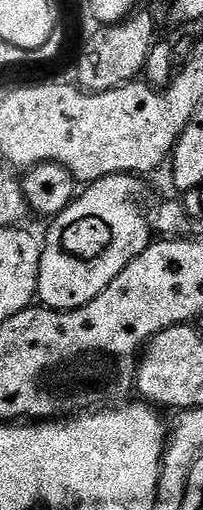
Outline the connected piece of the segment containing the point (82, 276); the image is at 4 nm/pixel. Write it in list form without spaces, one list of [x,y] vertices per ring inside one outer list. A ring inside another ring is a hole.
[[[133,174],[99,178],[88,185],[67,206],[67,210],[52,217],[50,224],[53,225],[50,226],[49,233],[43,236],[37,283],[37,300],[44,307],[53,308],[57,312],[70,312],[87,306],[87,302],[99,298],[99,294],[103,294],[103,290],[107,290],[107,286],[111,286],[111,282],[115,282],[115,278],[119,278],[119,274],[123,274],[123,270],[131,266],[136,256],[149,248],[151,220],[147,212],[141,209],[141,184],[137,180],[140,179]]]

